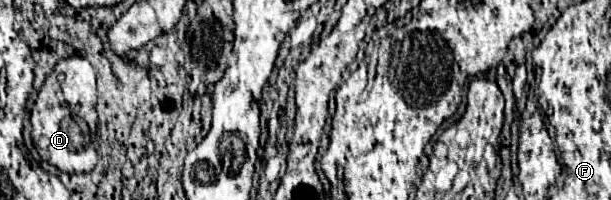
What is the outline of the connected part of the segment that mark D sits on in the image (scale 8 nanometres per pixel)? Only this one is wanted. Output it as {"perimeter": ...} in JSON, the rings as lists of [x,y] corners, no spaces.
{"perimeter":[[[69,57],[55,65],[53,73],[45,79],[39,97],[31,111],[33,125],[33,145],[43,161],[55,165],[65,173],[89,173],[97,163],[97,153],[93,149],[87,119],[95,117],[97,89],[95,89],[95,69],[83,57]]]}

